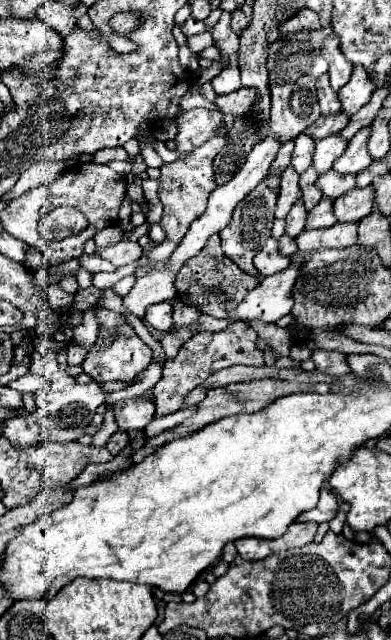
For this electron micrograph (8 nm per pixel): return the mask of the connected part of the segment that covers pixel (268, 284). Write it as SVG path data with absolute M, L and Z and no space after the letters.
M293 261L287 269L265 277L239 305L229 313L233 321L253 321L261 319L273 323L287 315L293 307L291 289L299 277L301 261Z

